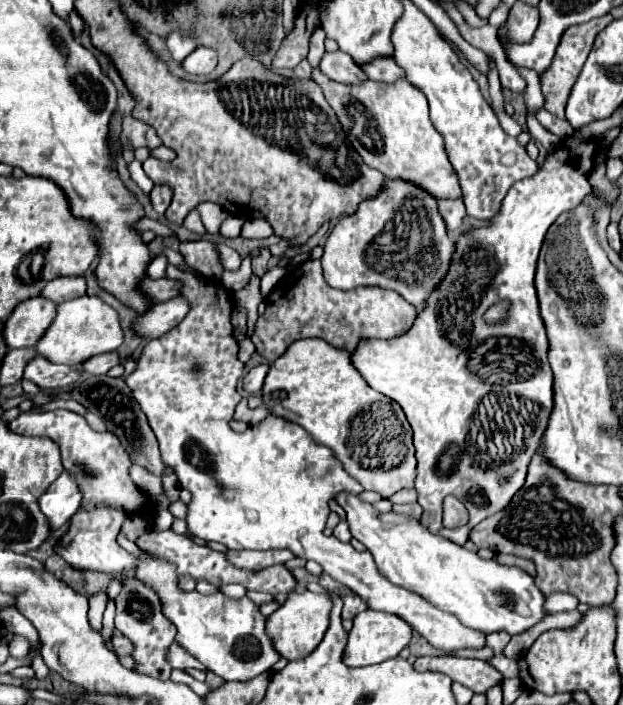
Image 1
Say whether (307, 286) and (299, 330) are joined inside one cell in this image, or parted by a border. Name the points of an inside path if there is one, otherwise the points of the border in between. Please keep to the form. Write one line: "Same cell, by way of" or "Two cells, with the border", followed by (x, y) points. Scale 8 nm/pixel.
Same cell, by way of (298, 291), (292, 325)

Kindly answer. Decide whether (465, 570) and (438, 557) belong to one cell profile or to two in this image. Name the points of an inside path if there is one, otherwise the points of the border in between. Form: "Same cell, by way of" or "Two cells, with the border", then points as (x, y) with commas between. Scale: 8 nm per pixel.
Same cell, by way of (436, 569)

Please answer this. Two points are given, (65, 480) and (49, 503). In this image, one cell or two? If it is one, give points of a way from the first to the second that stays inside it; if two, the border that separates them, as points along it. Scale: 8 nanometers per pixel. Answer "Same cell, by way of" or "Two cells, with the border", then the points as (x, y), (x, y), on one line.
Same cell, by way of (55, 501)

